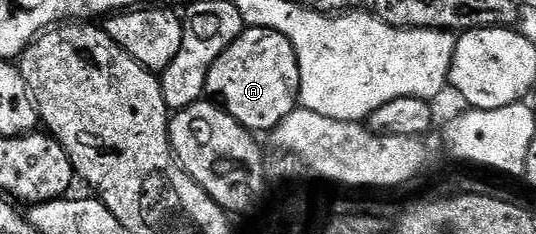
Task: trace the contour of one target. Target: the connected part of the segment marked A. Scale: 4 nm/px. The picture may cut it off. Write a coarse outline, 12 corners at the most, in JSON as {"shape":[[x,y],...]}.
{"shape":[[248,27],[213,61],[206,94],[248,131],[297,107],[290,41]]}

